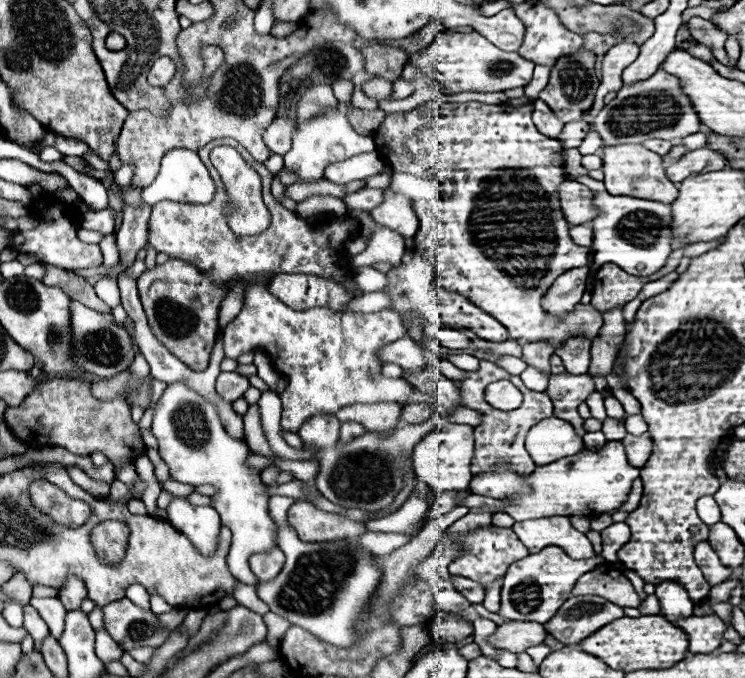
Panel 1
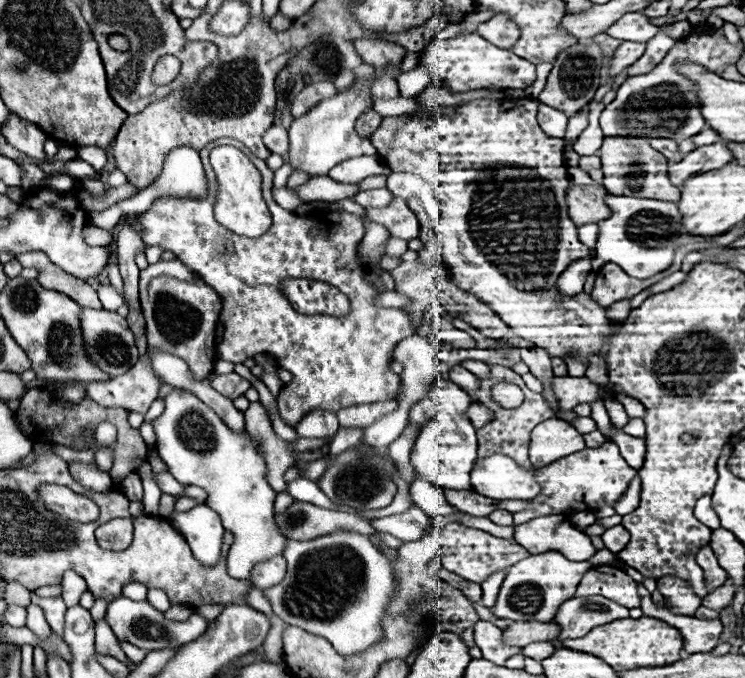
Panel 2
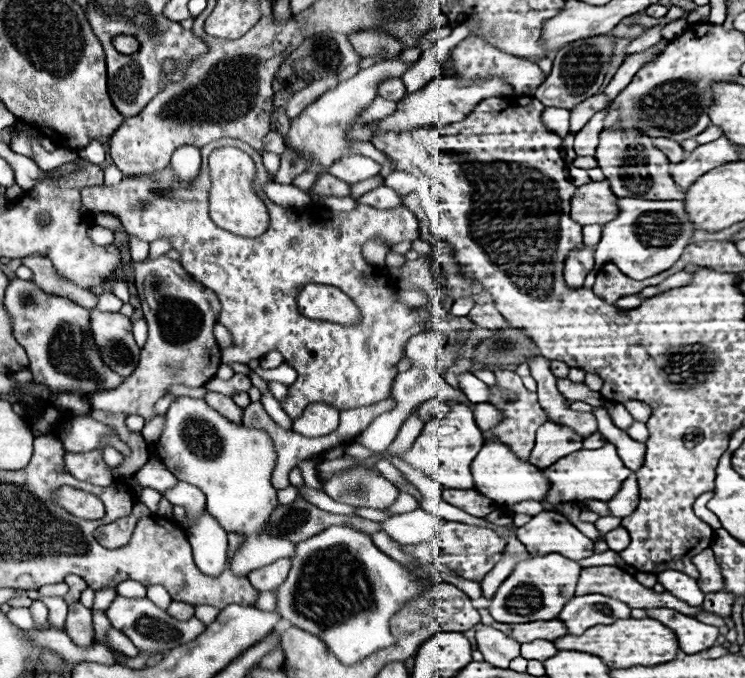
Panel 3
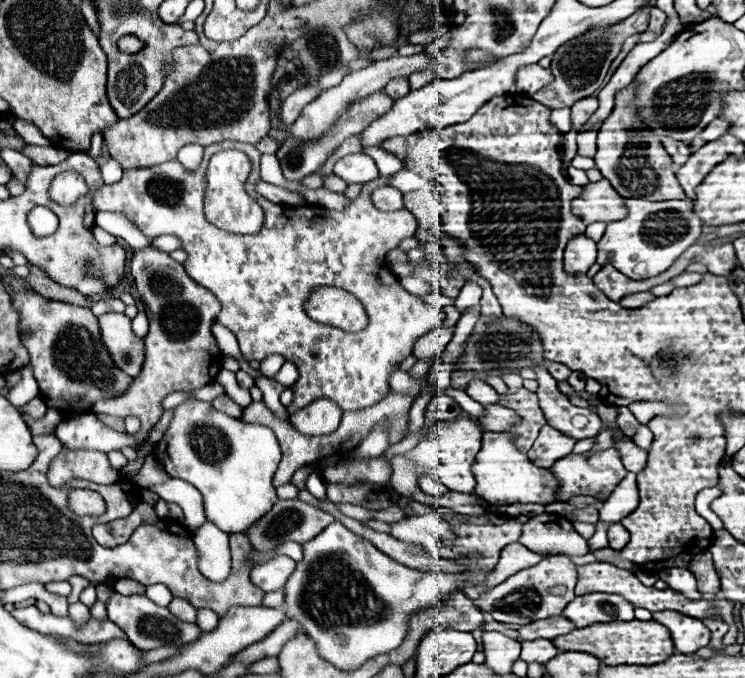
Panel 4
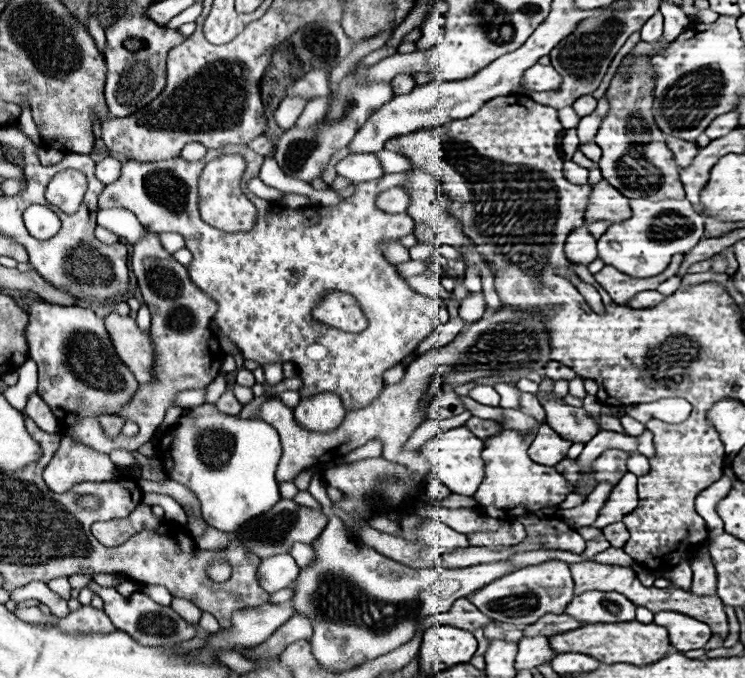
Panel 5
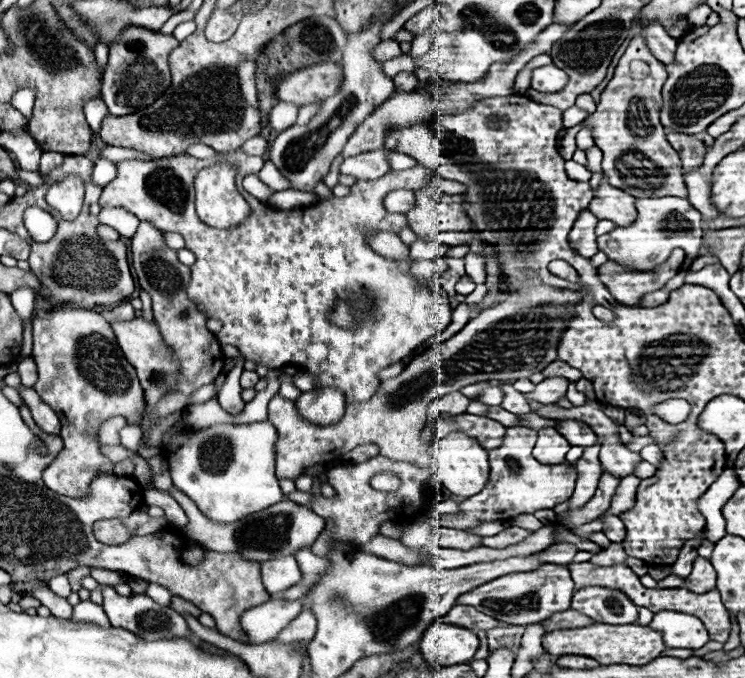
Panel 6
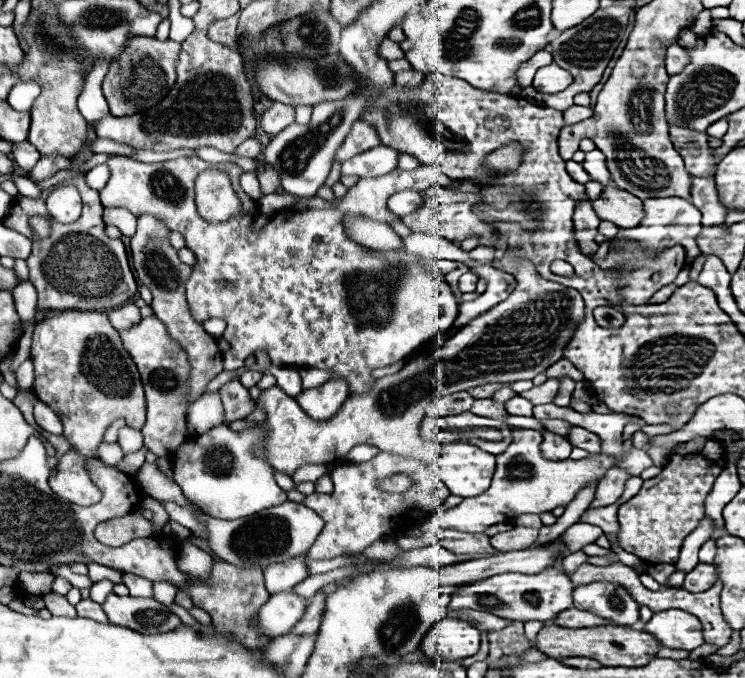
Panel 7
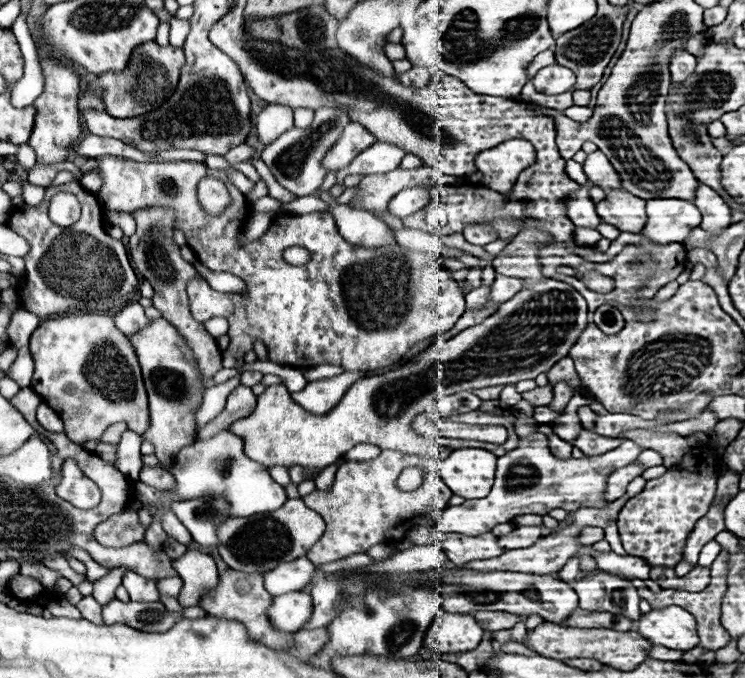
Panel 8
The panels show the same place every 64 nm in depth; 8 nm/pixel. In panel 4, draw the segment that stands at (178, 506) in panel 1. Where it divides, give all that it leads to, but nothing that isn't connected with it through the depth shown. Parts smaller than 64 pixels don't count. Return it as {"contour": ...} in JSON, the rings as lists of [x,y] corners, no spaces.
{"contour":[[[206,522],[194,530],[192,540],[200,554],[200,572],[212,582],[222,582],[230,574],[228,534],[218,530],[212,522]]]}

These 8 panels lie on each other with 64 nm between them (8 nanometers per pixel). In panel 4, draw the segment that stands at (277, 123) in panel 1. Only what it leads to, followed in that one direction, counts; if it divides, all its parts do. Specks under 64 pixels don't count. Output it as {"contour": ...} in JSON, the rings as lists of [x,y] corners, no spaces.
{"contour":[[[264,136],[264,138],[256,144],[256,150],[260,150],[262,154],[276,154],[278,148],[280,148],[280,144],[278,144],[274,138],[270,138],[270,136]]]}

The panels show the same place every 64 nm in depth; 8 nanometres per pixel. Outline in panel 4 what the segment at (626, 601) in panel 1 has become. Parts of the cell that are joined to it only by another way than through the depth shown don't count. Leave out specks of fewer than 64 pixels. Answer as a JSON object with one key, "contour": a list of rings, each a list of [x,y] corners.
{"contour":[[[591,563],[576,568],[578,572],[578,582],[576,582],[576,596],[582,596],[582,594],[588,594],[588,592],[606,592],[606,594],[620,594],[624,598],[628,598],[636,608],[648,608],[650,612],[660,612],[660,610],[676,610],[676,612],[682,612],[686,616],[692,616],[692,618],[712,618],[712,620],[720,620],[720,614],[716,612],[714,608],[714,602],[710,600],[688,600],[684,594],[672,590],[672,588],[666,588],[666,590],[656,590],[656,588],[648,588],[644,586],[630,570],[624,570],[624,568],[616,568],[616,566],[610,563]]]}

